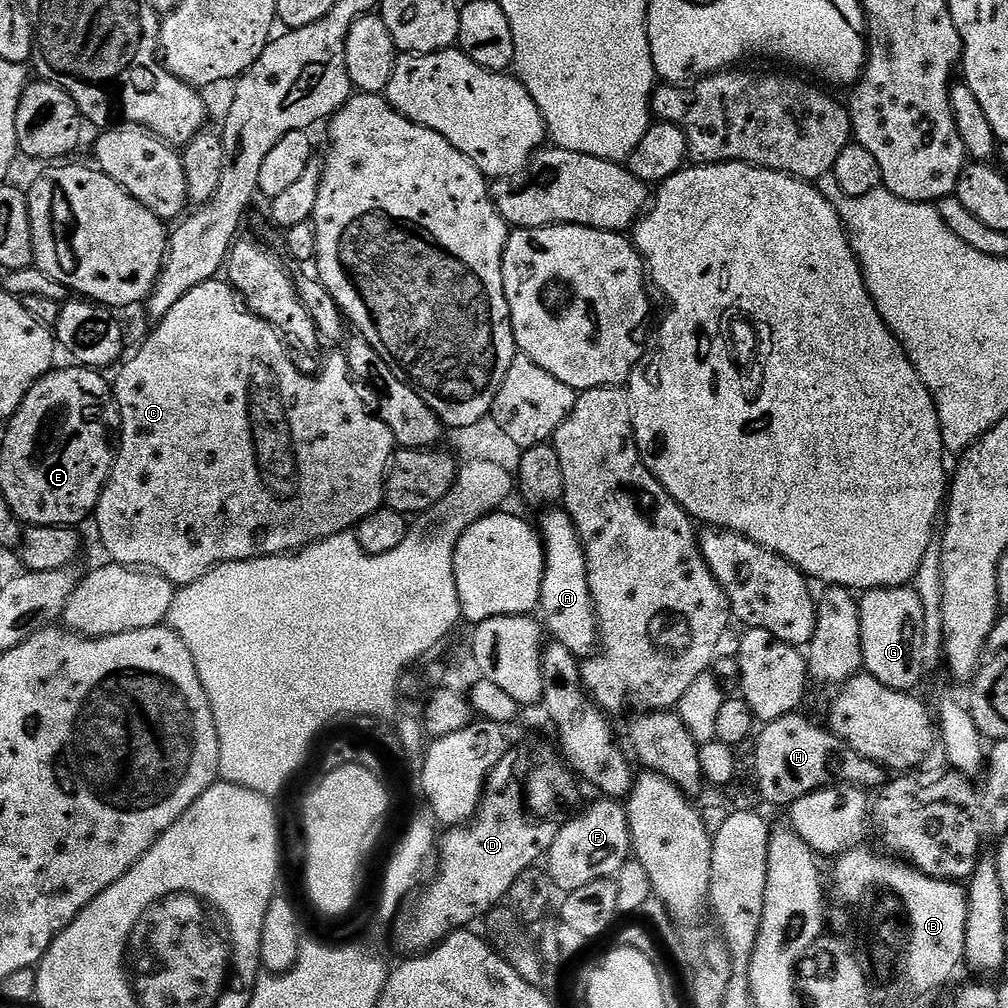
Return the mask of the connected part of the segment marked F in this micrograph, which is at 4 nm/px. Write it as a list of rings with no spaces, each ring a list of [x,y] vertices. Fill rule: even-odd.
[[[596,798],[581,816],[556,828],[554,846],[546,857],[546,871],[557,893],[579,890],[589,882],[611,880],[622,870],[632,852],[632,835],[628,829],[628,810],[619,799]]]

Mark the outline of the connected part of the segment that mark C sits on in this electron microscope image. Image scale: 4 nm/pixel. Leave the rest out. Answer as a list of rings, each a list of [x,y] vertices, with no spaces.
[[[224,278],[207,280],[202,282],[202,286],[194,286],[186,298],[176,303],[174,310],[159,317],[157,324],[160,325],[149,334],[148,341],[137,350],[136,356],[129,355],[123,361],[119,369],[121,372],[114,379],[114,395],[120,408],[118,451],[94,513],[96,528],[108,551],[109,561],[158,572],[174,586],[183,586],[198,582],[198,578],[219,564],[298,552],[301,548],[317,544],[319,540],[355,529],[382,507],[385,503],[384,481],[394,455],[394,441],[379,415],[372,413],[371,416],[368,413],[360,397],[361,389],[348,368],[348,357],[343,351],[334,353],[325,362],[316,380],[300,372],[299,366],[288,357],[280,333],[249,312],[236,289]]]

